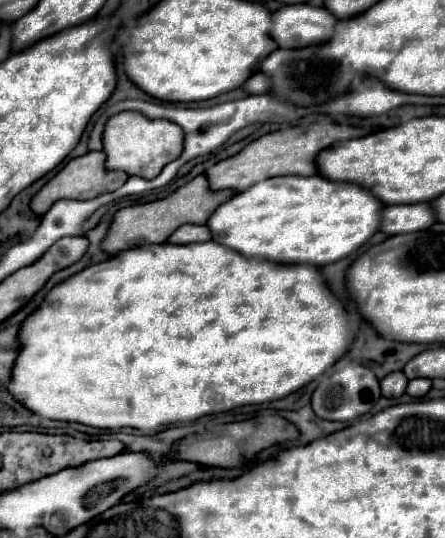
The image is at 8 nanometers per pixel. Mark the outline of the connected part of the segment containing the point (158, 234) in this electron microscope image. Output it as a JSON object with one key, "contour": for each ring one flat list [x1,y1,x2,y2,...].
{"contour":[[201,174,197,178,193,178,191,182,187,182,185,186,181,186,179,190,175,190,173,194,169,194,163,200,157,202,149,202,149,204,139,204,139,206,129,206,129,208,121,208,115,216,113,222,107,230,107,236,103,238,103,250,107,254,117,254,121,250,133,248,133,246,141,246,141,244,161,244,167,242,167,238,171,236,173,230,177,230,177,226,181,224,205,224,207,218,211,216,211,212,227,202,233,196,231,190,223,190,223,192,211,192,207,186,207,178]]}

